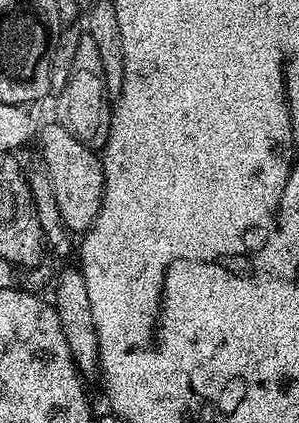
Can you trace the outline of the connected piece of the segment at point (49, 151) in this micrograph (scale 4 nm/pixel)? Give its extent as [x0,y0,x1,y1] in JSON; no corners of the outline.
[37,124,103,235]

